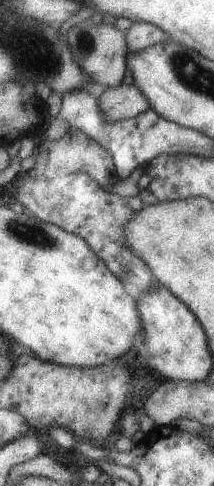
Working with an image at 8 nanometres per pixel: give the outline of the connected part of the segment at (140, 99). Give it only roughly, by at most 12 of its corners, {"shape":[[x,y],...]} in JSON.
{"shape":[[134,83],[105,87],[96,100],[109,122],[150,108]]}

